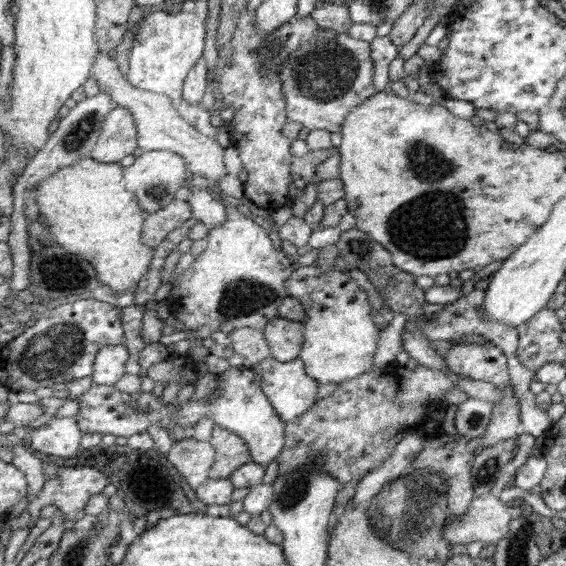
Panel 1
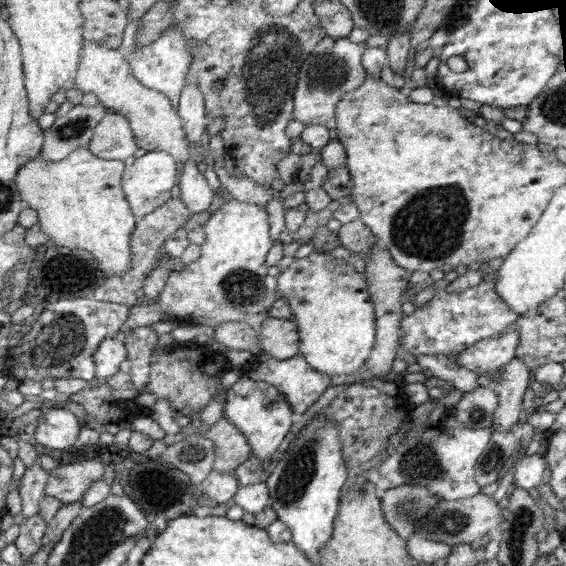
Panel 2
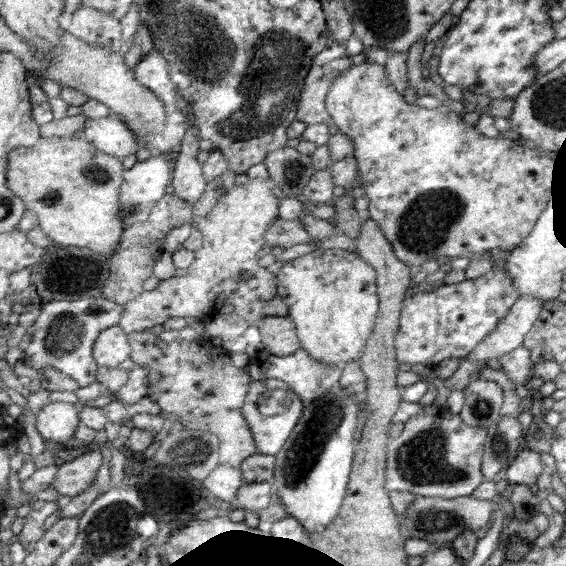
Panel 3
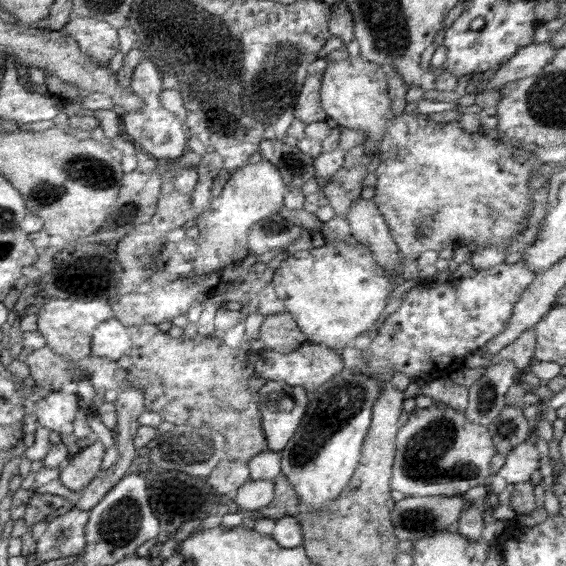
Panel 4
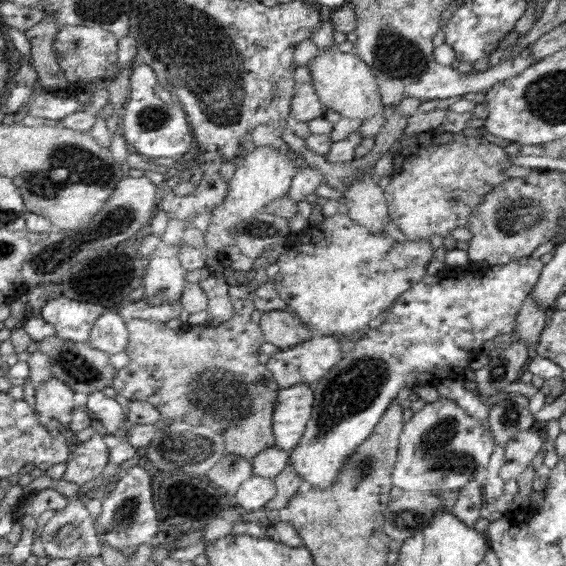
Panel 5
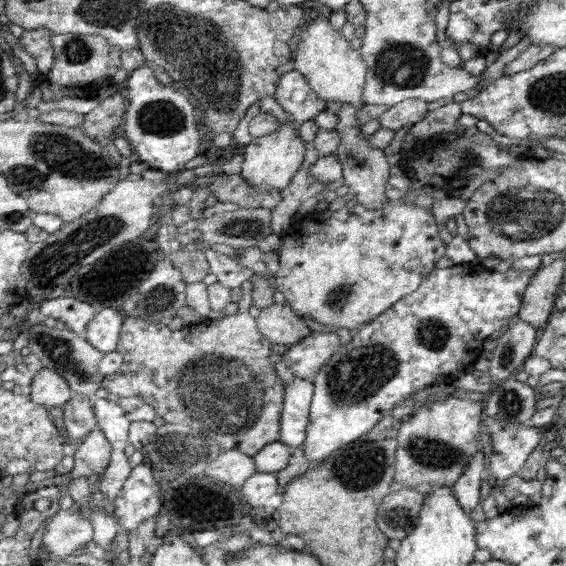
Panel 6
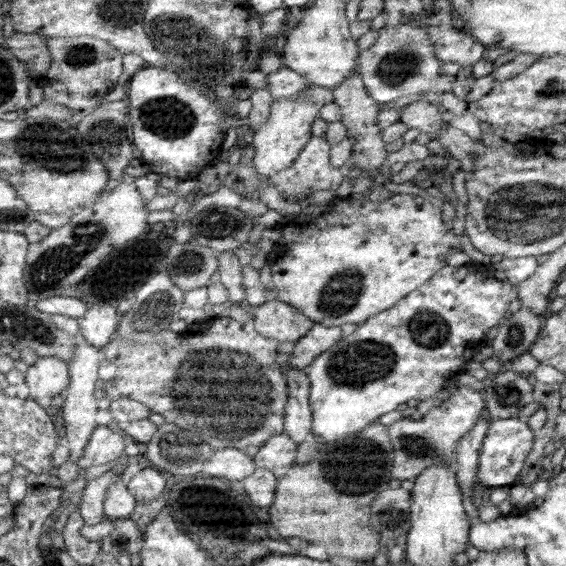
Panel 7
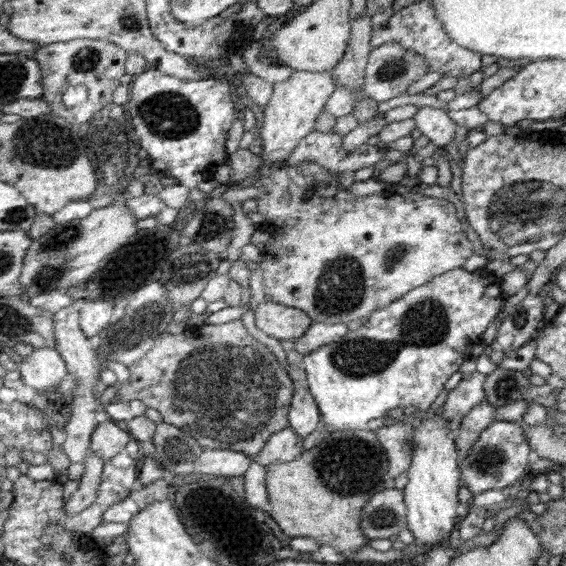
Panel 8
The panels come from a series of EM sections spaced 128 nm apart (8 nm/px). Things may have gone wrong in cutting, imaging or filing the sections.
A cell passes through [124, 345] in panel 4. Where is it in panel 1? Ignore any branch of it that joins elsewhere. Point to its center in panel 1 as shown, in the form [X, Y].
[109, 369]

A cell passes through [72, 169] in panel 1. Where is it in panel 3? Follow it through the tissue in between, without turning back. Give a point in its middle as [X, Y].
[76, 190]

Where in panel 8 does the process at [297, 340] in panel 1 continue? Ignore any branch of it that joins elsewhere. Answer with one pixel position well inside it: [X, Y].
[285, 324]

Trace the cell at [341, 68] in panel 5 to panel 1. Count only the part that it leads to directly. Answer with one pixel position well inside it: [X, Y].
[444, 196]

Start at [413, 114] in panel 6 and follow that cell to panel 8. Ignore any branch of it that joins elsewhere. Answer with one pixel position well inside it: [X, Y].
[435, 125]

